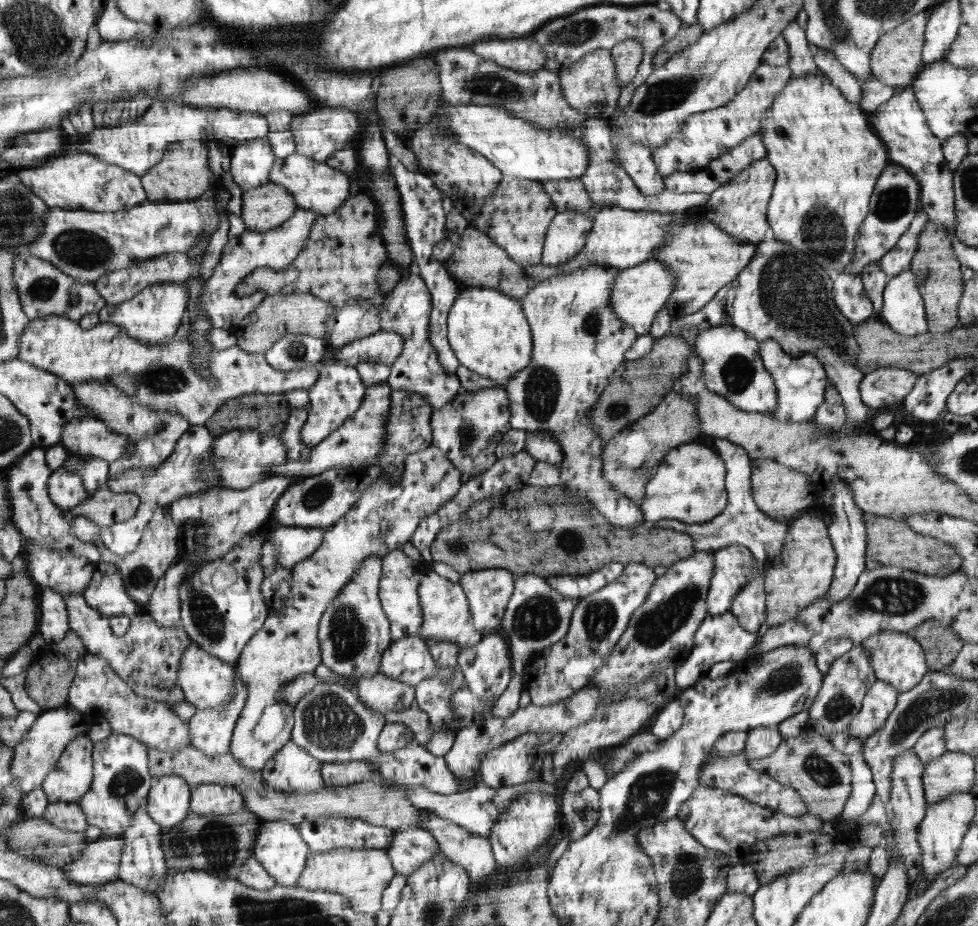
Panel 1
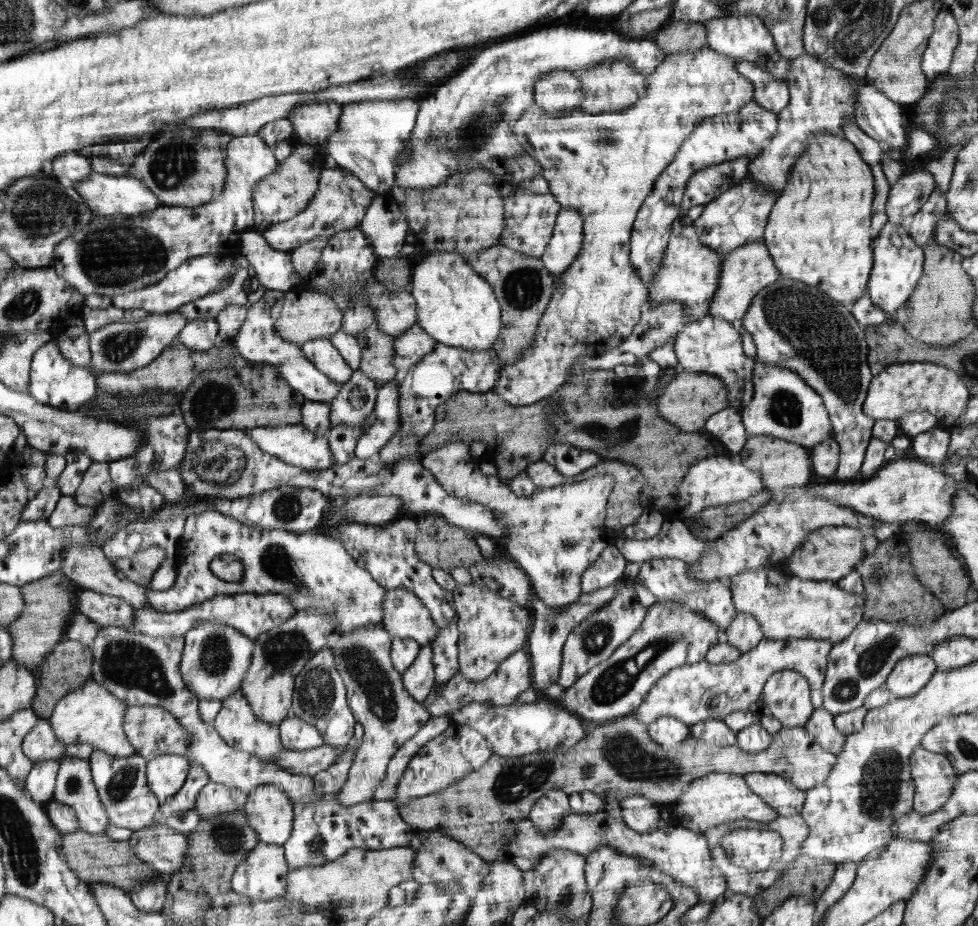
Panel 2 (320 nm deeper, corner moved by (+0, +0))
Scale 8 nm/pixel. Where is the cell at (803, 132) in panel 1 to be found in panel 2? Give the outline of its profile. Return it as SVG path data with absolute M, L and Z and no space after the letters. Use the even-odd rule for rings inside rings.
M829 132L811 138L804 154L791 168L789 181L772 207L762 238L781 276L819 288L846 307L858 300L867 292L873 267L871 218L874 196L871 166L852 142Z

